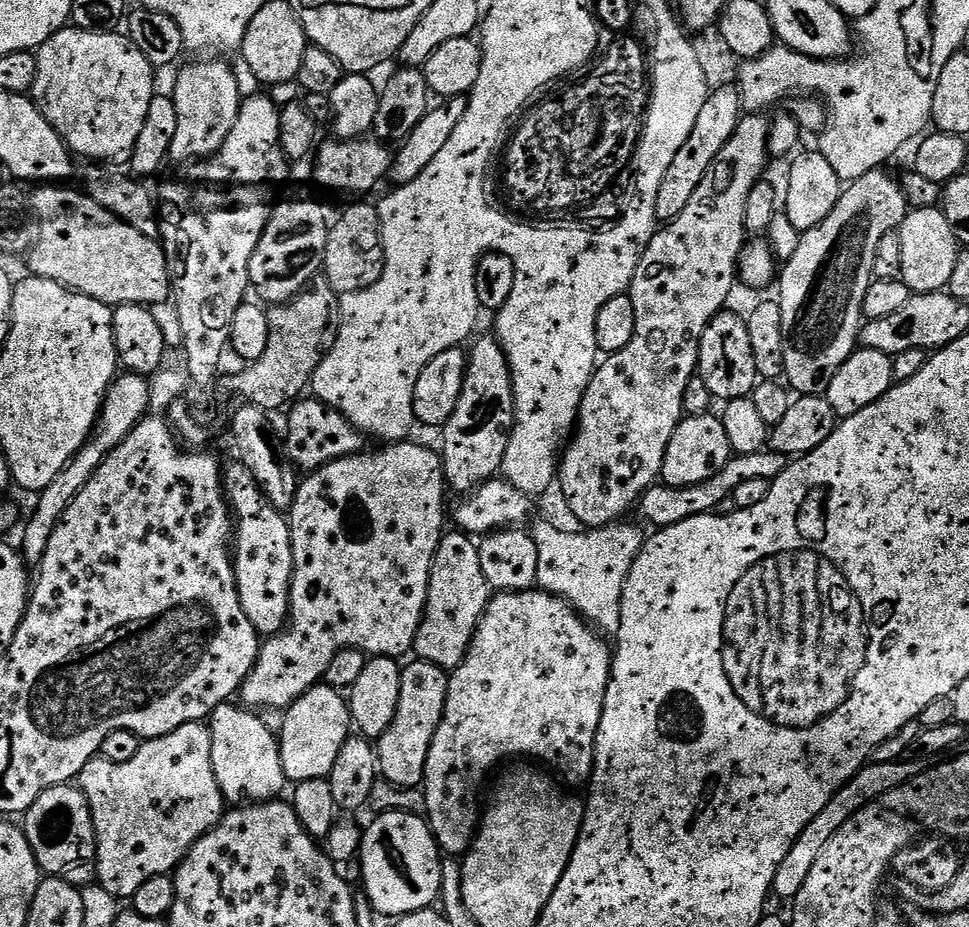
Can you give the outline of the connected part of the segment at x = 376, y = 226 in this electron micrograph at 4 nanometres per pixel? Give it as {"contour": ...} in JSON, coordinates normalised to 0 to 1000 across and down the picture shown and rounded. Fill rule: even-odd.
{"contour":[[[363,218],[340,245],[332,296],[349,319],[370,315],[392,302],[396,290],[395,263],[392,262],[392,230],[384,219]]]}

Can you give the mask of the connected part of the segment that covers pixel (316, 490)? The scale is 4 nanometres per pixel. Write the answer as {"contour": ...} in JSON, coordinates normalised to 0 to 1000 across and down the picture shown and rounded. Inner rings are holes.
{"contour":[[[405,477],[393,488],[380,488],[358,492],[352,496],[341,498],[332,503],[327,509],[315,512],[310,520],[310,528],[303,537],[299,549],[299,569],[301,571],[301,635],[299,636],[299,654],[297,655],[297,671],[293,679],[285,686],[278,686],[269,694],[268,704],[260,726],[252,735],[252,739],[246,748],[246,755],[249,761],[260,766],[276,766],[285,763],[295,766],[316,744],[320,744],[333,735],[336,727],[336,718],[341,718],[345,708],[351,701],[368,699],[379,703],[381,709],[402,708],[414,710],[420,703],[426,702],[431,684],[431,675],[438,666],[438,655],[442,644],[442,629],[444,628],[444,615],[448,606],[448,598],[454,588],[454,579],[459,573],[458,570],[458,497],[455,489],[446,483],[437,483],[433,479],[426,477]]]}

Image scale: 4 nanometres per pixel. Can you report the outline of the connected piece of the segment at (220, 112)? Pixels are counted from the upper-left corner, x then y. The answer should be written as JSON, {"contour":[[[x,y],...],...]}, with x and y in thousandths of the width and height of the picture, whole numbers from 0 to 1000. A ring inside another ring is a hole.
{"contour":[[[202,63],[182,82],[182,96],[175,99],[184,119],[184,136],[180,140],[180,153],[175,153],[174,169],[186,177],[197,173],[209,175],[221,167],[233,153],[237,140],[248,122],[250,100],[244,87],[240,70],[231,63]]]}

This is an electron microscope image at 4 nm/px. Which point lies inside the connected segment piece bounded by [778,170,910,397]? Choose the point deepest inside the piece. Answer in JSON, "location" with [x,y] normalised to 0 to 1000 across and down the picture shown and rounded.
{"location":[849,309]}

